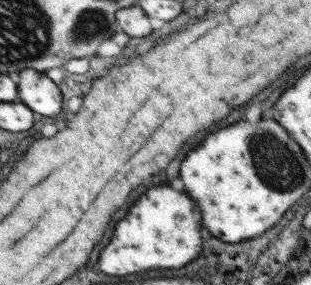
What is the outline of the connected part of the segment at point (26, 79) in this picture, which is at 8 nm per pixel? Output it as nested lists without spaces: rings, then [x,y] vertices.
[[[25,69],[19,73],[19,99],[33,109],[35,113],[41,113],[45,117],[53,117],[57,113],[61,113],[63,107],[63,99],[61,99],[61,91],[59,87],[45,77],[39,71],[33,69]]]

